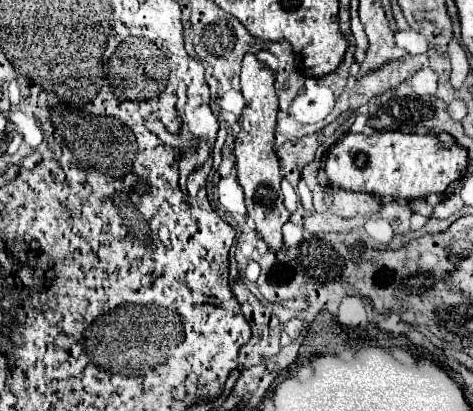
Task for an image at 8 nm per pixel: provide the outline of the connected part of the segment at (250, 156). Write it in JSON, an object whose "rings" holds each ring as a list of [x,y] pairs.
{"rings":[[[246,54],[242,62],[242,94],[246,106],[240,114],[240,134],[234,144],[238,182],[246,194],[248,216],[254,220],[258,234],[266,240],[270,250],[278,252],[282,248],[282,226],[288,222],[290,212],[282,204],[280,194],[280,164],[274,150],[274,128],[276,128],[276,112],[278,112],[278,96],[274,90],[274,70],[266,64],[258,62],[254,54]]]}

